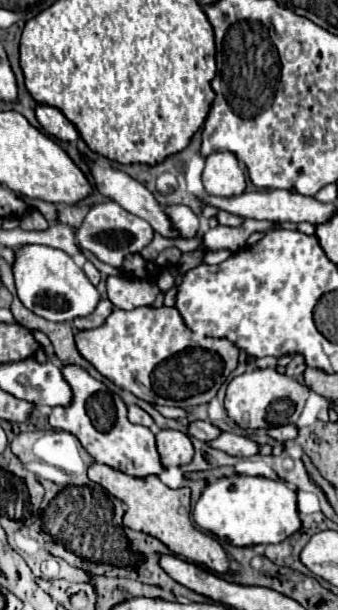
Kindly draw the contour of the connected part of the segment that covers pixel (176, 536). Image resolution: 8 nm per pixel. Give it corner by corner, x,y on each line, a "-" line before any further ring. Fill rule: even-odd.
91,464
87,474
93,482
101,484
109,494
113,494
115,498
119,498
127,504
127,512
123,516
123,524
127,528
145,532
145,534
161,540
181,560
201,564
201,566
213,570
217,574
231,572
229,556
221,548
221,544
213,536
205,534
203,530
199,530
191,524
191,516
189,516
189,512
191,512
191,504
189,504
191,490
189,488
171,490
169,486
165,486
159,480
159,476
135,478
135,476
127,476
127,474
111,468
111,466
105,466
105,464

